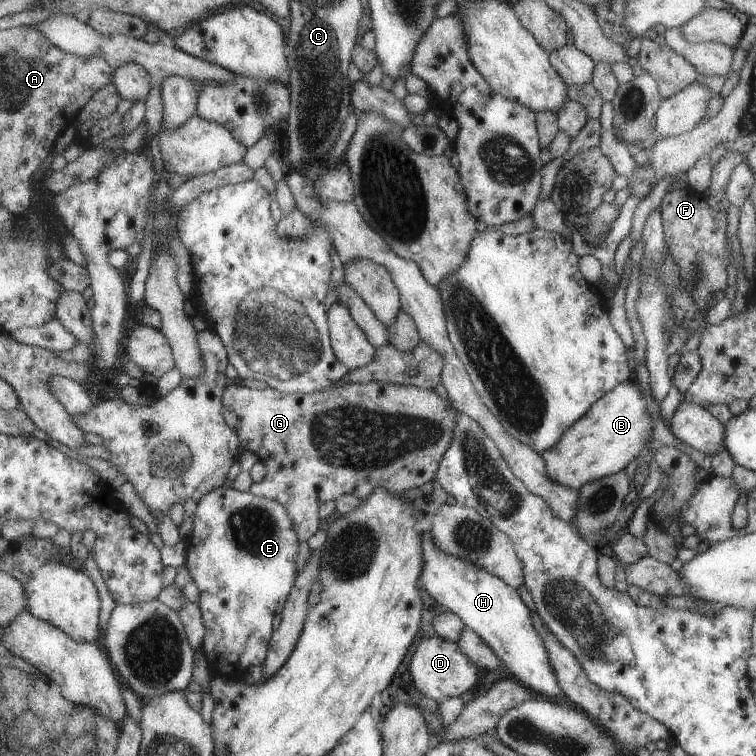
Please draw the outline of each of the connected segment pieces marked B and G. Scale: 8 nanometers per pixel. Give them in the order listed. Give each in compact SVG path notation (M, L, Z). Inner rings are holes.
M633 380L621 382L613 390L605 393L583 417L565 430L558 443L544 452L539 452L541 460L545 463L547 478L561 486L578 490L599 477L624 470L630 461L638 455L642 456L652 447L647 442L651 440L653 422L645 404L647 402L643 400L639 390L635 396Z
M244 378L241 381L242 385L235 384L235 380L225 385L220 401L221 416L237 435L241 450L250 451L265 465L264 479L251 483L248 491L259 498L279 502L292 519L297 538L301 541L318 530L319 502L335 500L341 494L349 494L362 501L376 486L396 495L413 486L421 486L434 478L437 466L448 450L449 442L452 442L457 411L449 399L443 400L429 389L369 381L337 384L315 396L312 393L285 394L259 380Z

